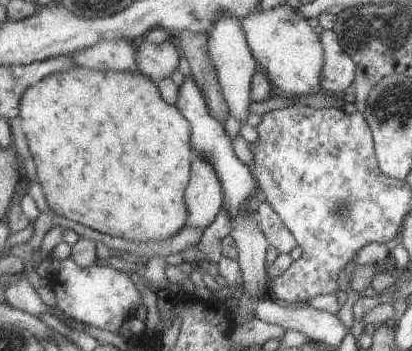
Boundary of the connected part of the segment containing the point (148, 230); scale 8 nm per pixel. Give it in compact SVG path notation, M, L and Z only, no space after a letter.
M74 66L68 72L56 72L56 74L46 76L42 82L38 82L36 86L30 88L22 100L21 109L23 132L27 137L29 148L38 168L38 180L56 214L70 218L74 222L80 222L80 224L98 230L98 232L132 240L140 245L148 241L166 240L166 238L178 234L186 226L188 208L186 208L185 192L191 178L192 160L190 158L194 152L191 145L190 123L182 116L176 105L168 104L162 98L155 81L142 74L138 69L120 72Z

